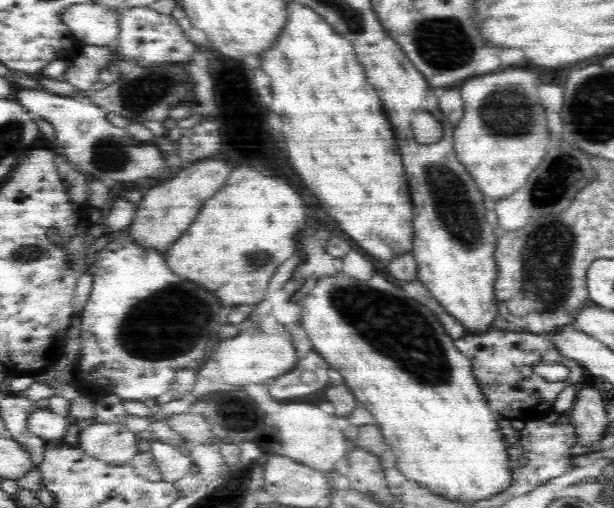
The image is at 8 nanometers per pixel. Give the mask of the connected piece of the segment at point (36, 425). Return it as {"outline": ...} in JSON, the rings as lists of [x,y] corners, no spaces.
{"outline":[[[39,405],[33,414],[29,416],[29,430],[31,434],[44,439],[46,442],[62,439],[62,436],[66,435],[68,426],[70,426],[68,420],[71,420],[71,418],[62,418],[50,409]]]}

